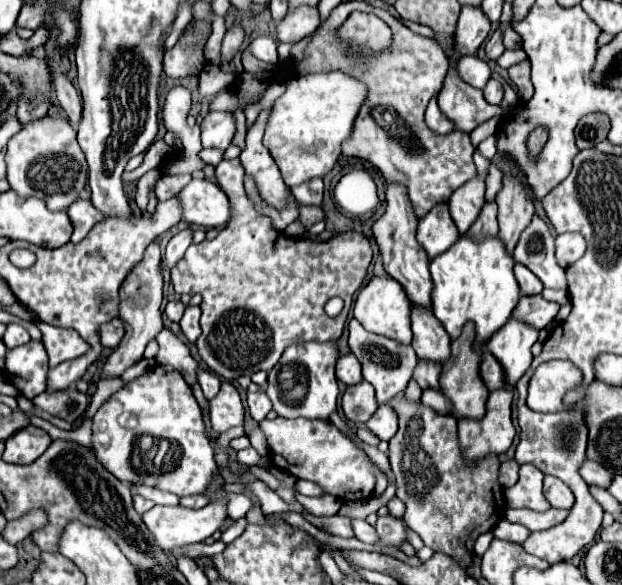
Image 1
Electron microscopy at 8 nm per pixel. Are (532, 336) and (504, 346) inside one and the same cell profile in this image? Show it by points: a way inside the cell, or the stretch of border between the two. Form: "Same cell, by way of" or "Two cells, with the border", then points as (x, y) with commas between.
Same cell, by way of (517, 351)

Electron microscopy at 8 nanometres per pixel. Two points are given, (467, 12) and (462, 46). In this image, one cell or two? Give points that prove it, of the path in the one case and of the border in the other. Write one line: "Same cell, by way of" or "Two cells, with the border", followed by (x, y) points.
Same cell, by way of (469, 29)

